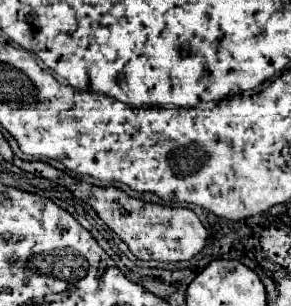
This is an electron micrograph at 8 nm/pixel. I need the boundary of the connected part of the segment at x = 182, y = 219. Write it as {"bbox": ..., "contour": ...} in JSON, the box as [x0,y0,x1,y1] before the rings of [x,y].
{"bbox":[32,162,208,262],"contour":[[[32,162],[32,164],[36,164],[36,168],[34,168],[36,174],[56,180],[64,188],[68,188],[72,194],[76,194],[78,198],[84,198],[96,210],[96,214],[120,236],[120,240],[128,244],[128,248],[132,250],[132,254],[138,260],[182,262],[182,260],[190,260],[192,256],[196,256],[206,244],[208,232],[202,226],[202,222],[198,220],[198,216],[188,208],[170,208],[170,206],[160,206],[160,204],[148,204],[148,202],[130,198],[120,188],[92,186],[88,182],[68,176],[62,170],[52,168],[50,164],[44,164],[44,162]]]}

